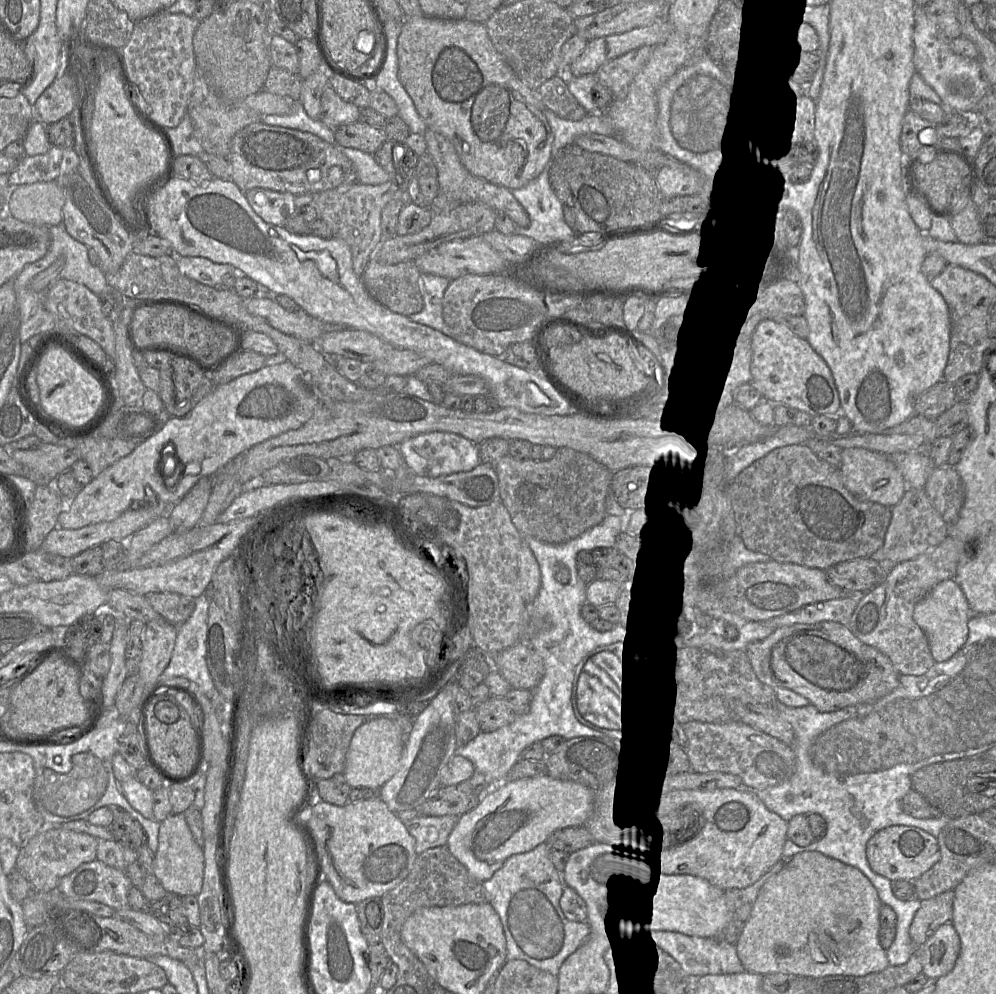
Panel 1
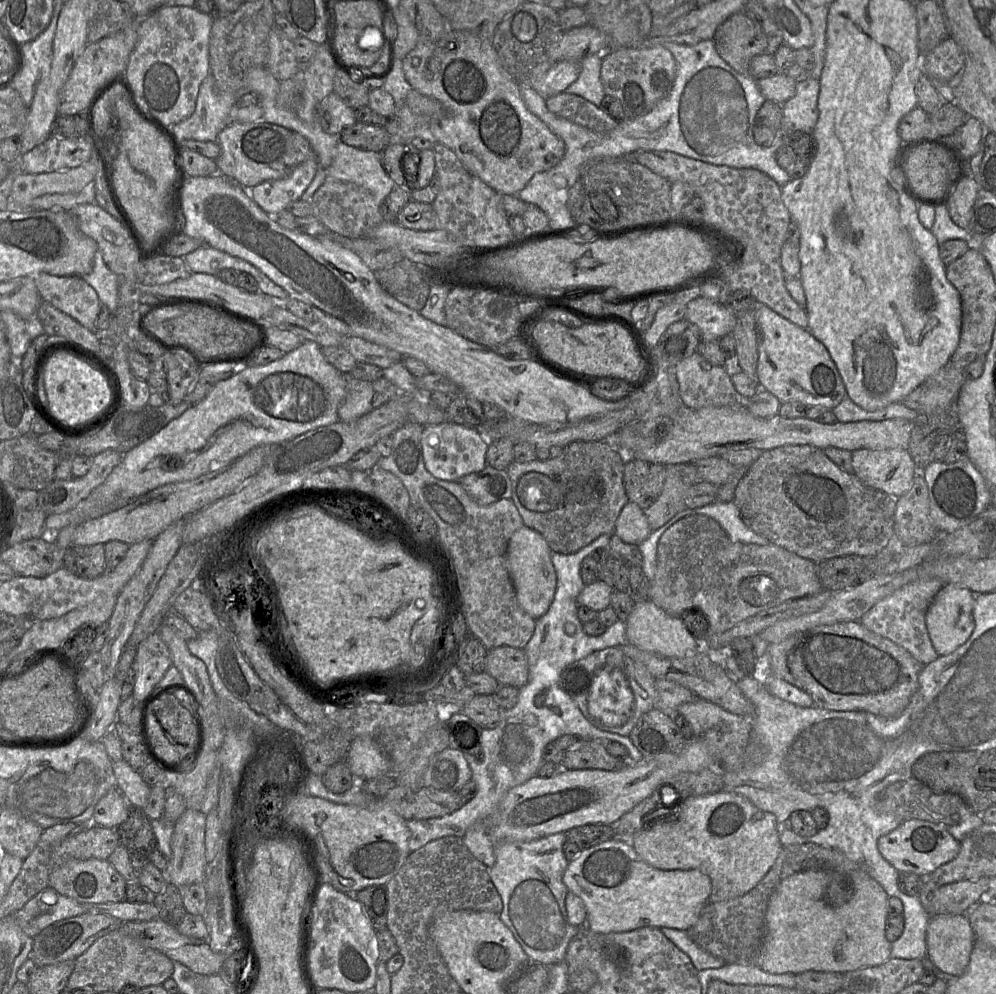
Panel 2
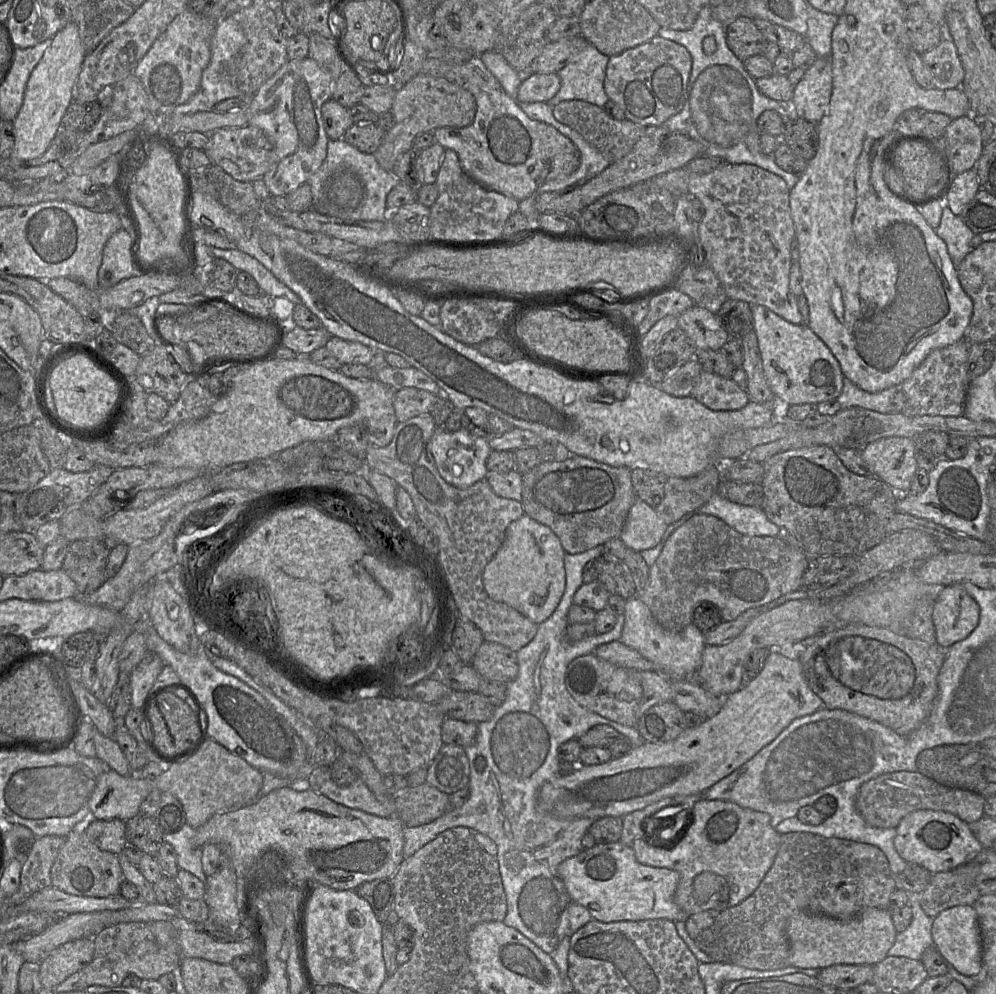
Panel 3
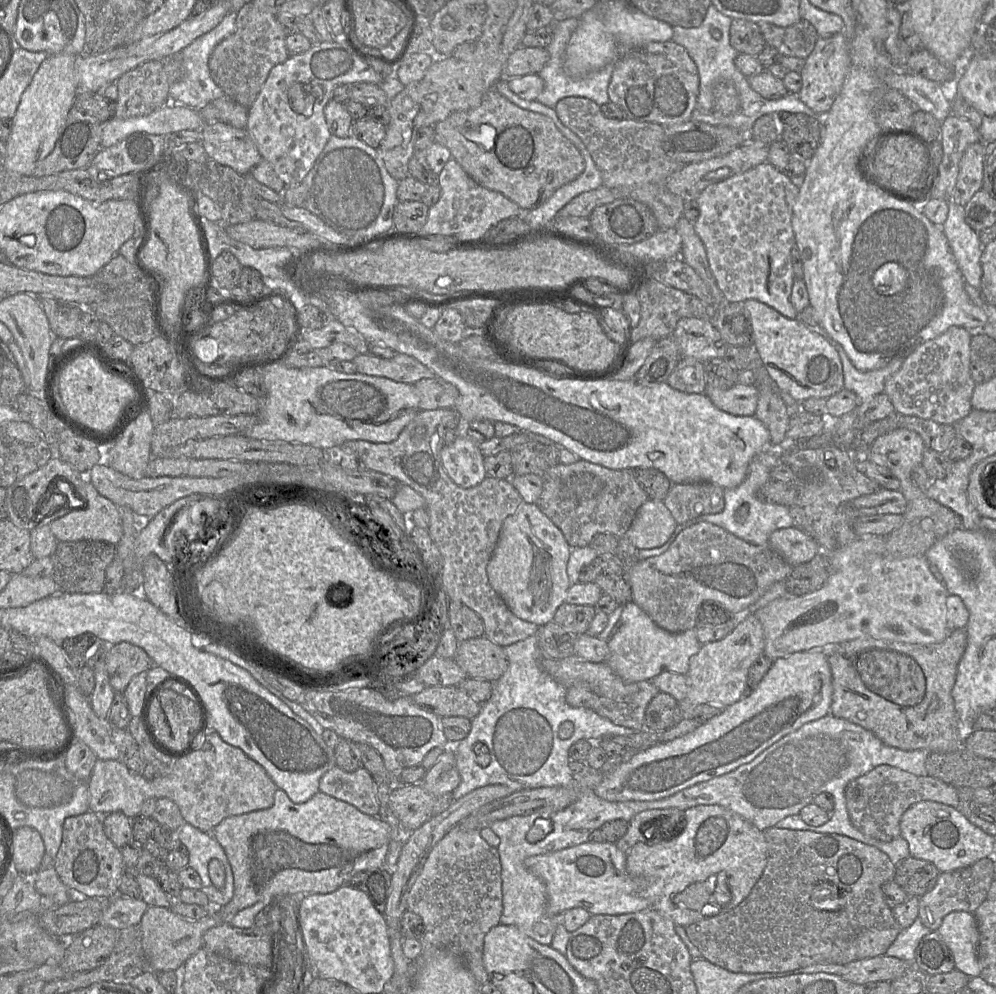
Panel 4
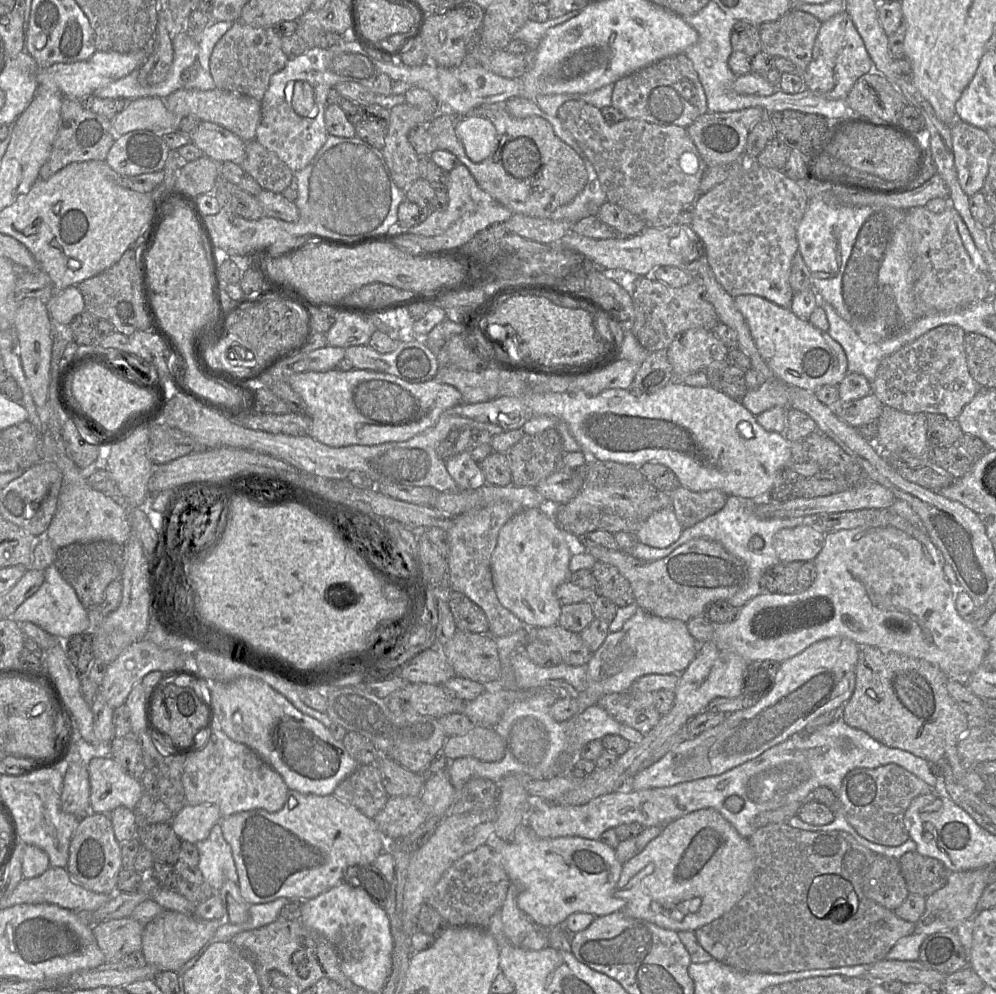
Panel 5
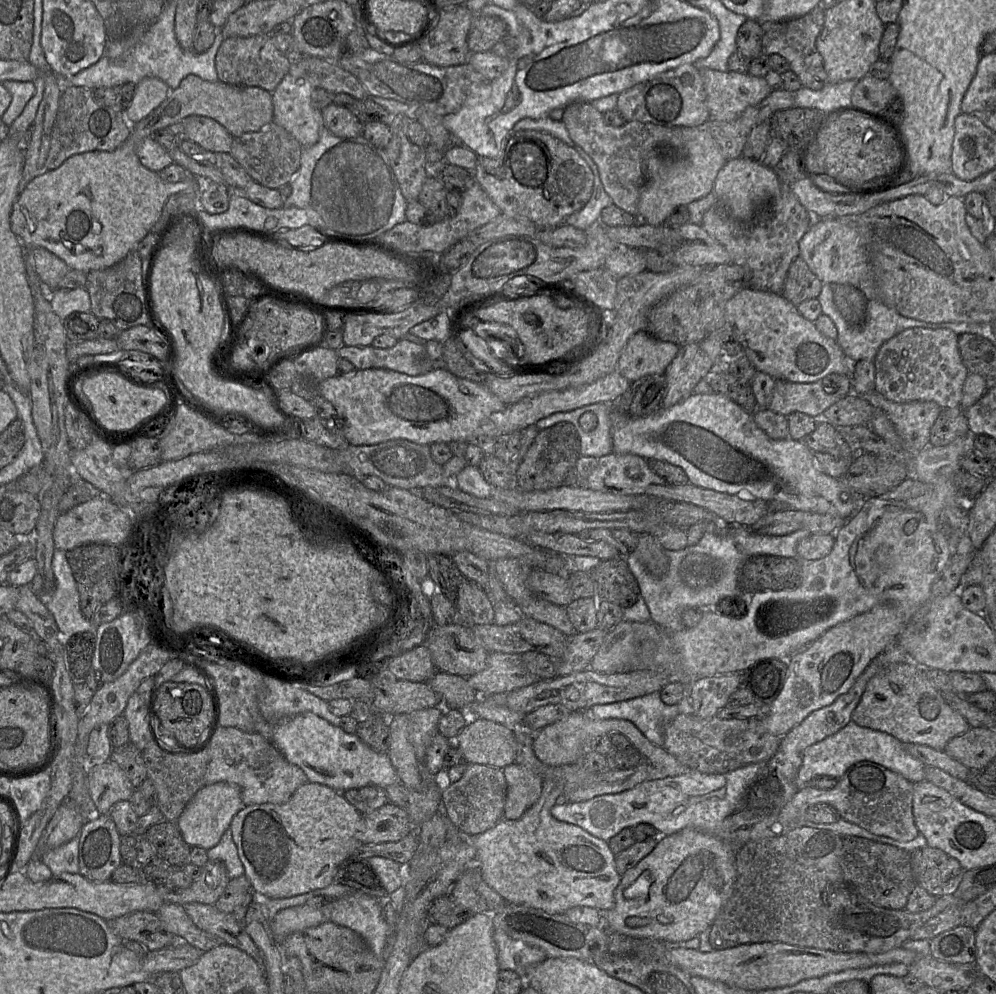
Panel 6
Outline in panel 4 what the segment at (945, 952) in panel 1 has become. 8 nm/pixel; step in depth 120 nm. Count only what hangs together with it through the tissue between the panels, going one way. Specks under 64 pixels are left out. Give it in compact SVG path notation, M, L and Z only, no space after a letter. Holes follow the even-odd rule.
M965 911L951 912L944 917L937 932L953 955L955 969L970 978L980 976L977 956L979 931L974 914Z

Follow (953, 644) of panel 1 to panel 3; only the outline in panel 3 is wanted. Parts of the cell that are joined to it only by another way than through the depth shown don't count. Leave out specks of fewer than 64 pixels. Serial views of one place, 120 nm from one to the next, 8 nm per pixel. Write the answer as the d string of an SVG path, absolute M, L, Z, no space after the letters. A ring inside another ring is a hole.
M942 587L932 613L936 643L948 649L967 638L977 627L979 616L979 605L963 587Z

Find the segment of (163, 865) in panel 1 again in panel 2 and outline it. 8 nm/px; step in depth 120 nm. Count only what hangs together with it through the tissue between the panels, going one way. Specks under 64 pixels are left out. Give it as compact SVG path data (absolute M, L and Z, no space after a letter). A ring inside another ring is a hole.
M187 808L174 823L171 858L164 874L166 883L177 887L204 883L206 815L199 809Z

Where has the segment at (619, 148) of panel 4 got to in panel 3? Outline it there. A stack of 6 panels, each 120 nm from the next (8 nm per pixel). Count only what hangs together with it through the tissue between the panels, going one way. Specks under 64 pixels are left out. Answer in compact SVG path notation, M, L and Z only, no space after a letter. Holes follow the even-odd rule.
M562 100L552 108L555 119L579 132L583 138L607 155L612 162L627 155L643 134L646 127L630 120L616 120L610 117L602 107L584 100Z

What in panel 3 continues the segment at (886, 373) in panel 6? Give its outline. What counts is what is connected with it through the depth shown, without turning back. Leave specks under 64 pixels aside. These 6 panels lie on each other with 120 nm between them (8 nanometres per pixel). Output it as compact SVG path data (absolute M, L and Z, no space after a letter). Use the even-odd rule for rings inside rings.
M964 339L932 351L899 387L906 395L906 404L901 411L906 416L950 416L964 414L969 387L967 359L969 345Z

